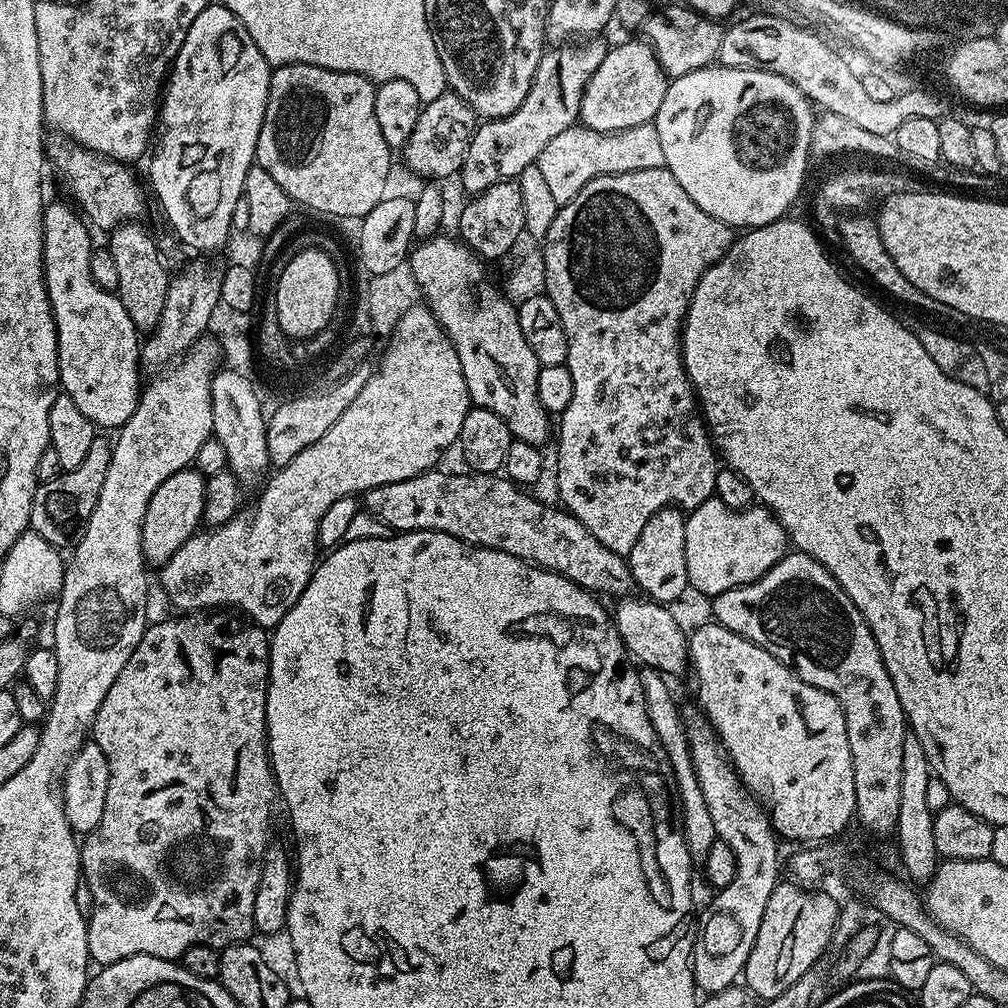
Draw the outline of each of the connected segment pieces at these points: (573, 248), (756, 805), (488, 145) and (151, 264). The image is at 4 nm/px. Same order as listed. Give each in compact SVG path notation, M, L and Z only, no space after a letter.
M665 167L595 177L592 181L582 186L582 190L578 191L577 196L570 203L563 205L559 209L553 224L549 228L549 232L542 239L545 258L545 293L550 298L550 302L554 302L554 310L558 310L558 318L562 318L562 326L566 329L566 342L568 343L567 366L570 370L570 378L574 378L574 398L570 398L570 406L566 406L566 410L559 413L558 416L558 420L560 420L560 441L556 444L556 488L560 491L561 498L564 499L562 504L567 512L574 518L578 518L578 522L582 522L582 526L586 526L586 530L590 530L590 534L594 534L594 538L598 538L598 542L602 542L602 546L606 546L606 550L614 550L614 554L618 554L619 556L626 558L630 554L630 550L634 550L634 542L638 542L638 534L642 534L642 529L646 527L646 522L650 522L650 518L654 518L654 514L658 514L663 508L674 507L681 510L691 510L702 506L702 502L713 499L716 490L718 452L712 443L710 429L704 423L704 417L698 407L696 392L692 389L692 383L684 369L684 355L680 353L680 334L684 330L684 319L686 318L688 307L692 301L692 295L702 278L702 274L709 266L717 264L727 254L729 248L732 247L733 239L733 229L729 228L727 224L723 224L718 218L706 214L706 210L702 210L702 206L698 206L694 202L694 198L690 198L690 194L686 194L686 190L682 190L682 186L678 186L678 178L674 178L674 174L670 174L670 170Z
M699 710L685 711L682 717L690 758L710 809L710 819L714 821L716 839L726 842L736 859L736 873L730 886L715 893L692 941L692 976L697 989L704 994L715 994L733 987L741 979L750 950L754 950L754 938L758 938L758 926L762 926L762 914L766 914L766 902L770 902L770 894L774 894L777 884L781 883L782 860L780 864L776 829L764 805L753 798L741 782L711 722Z
M588 38L583 42L572 42L567 46L556 46L553 50L545 51L544 57L538 62L538 70L534 70L534 78L530 82L530 90L526 90L526 98L522 100L522 106L509 116L500 120L484 120L472 134L472 141L468 143L464 164L460 167L458 181L468 194L475 194L494 186L503 180L515 181L523 170L535 164L542 150L558 134L575 125L580 119L580 107L582 106L583 91L590 82L602 60L606 58L609 45L603 44L600 38Z
M140 222L119 224L107 237L106 246L110 254L114 254L114 267L118 269L115 293L120 297L122 306L126 306L126 314L130 314L137 330L151 330L162 318L170 272L164 269L160 261L162 253L157 237L152 237L142 225Z

